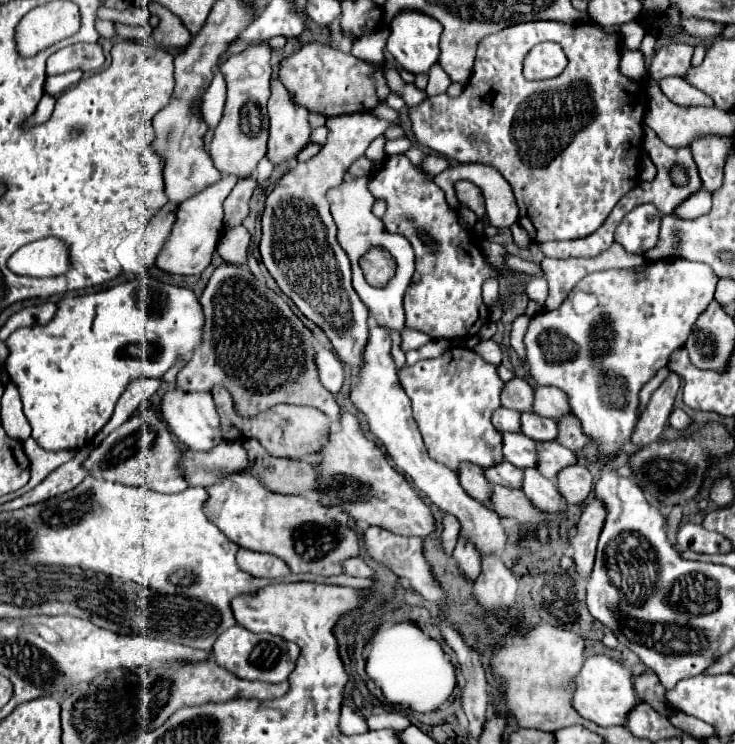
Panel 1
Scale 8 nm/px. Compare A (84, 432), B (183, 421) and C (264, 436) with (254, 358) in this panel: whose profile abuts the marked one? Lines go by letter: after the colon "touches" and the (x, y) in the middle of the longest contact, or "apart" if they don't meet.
A: touches (201, 331)
B: touches (192, 390)
C: touches (309, 406)

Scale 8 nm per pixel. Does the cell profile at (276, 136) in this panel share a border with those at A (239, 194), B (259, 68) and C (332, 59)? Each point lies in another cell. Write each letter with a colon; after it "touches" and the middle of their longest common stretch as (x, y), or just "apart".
A: apart
B: touches (268, 116)
C: touches (292, 96)

